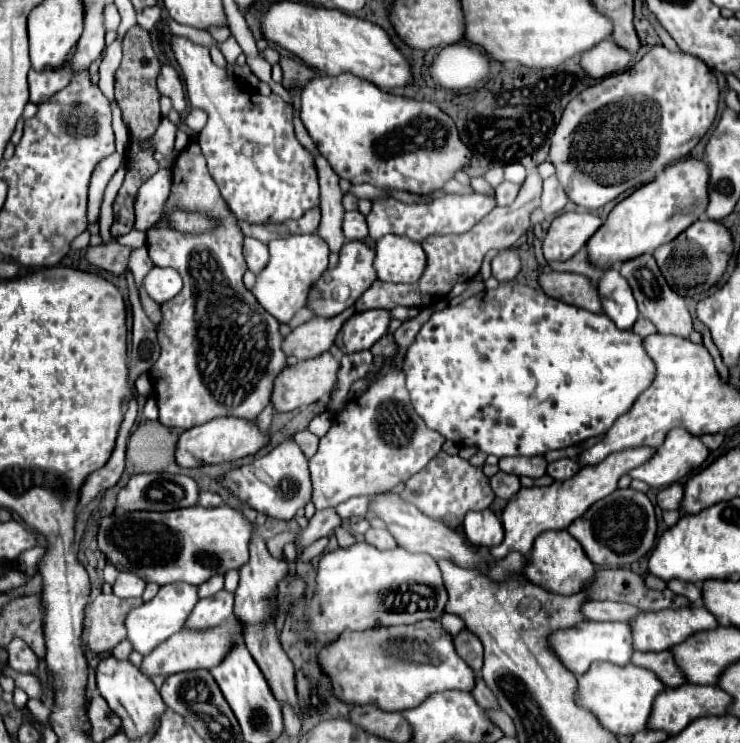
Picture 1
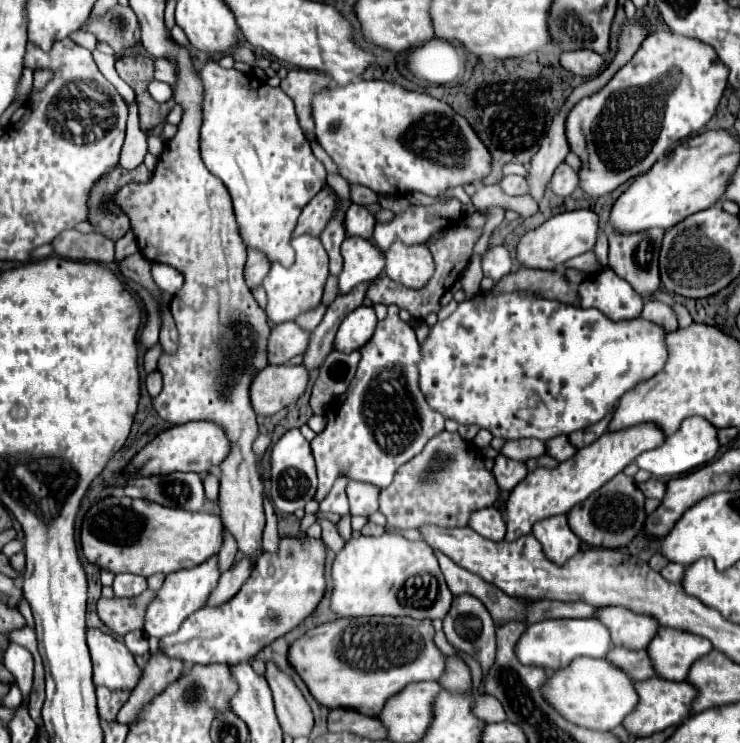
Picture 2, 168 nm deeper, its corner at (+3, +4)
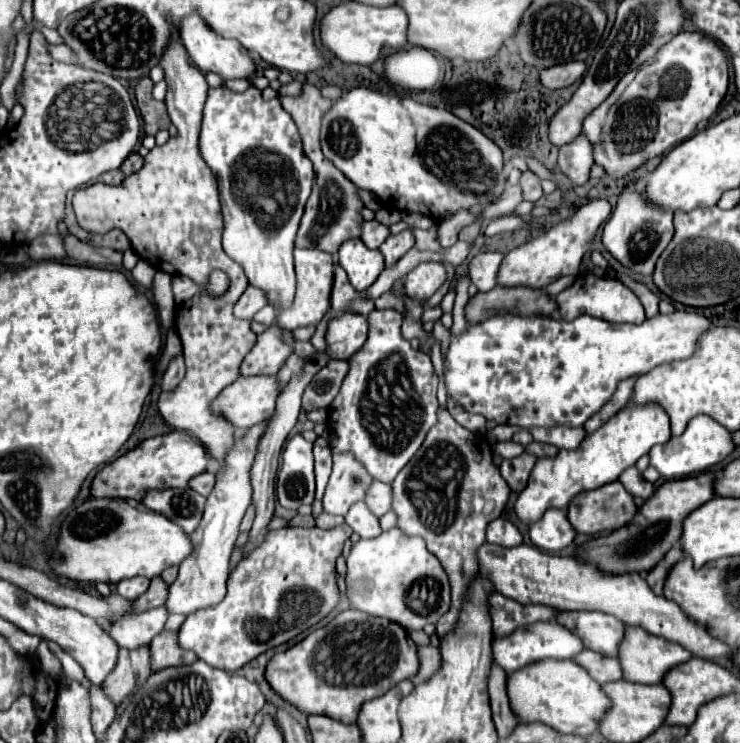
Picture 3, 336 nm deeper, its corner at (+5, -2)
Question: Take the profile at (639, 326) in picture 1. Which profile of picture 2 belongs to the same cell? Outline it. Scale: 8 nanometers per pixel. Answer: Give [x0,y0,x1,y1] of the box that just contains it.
[640,300,678,332]

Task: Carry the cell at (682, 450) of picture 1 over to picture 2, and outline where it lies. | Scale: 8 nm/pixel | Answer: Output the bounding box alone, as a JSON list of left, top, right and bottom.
[634,418,720,478]

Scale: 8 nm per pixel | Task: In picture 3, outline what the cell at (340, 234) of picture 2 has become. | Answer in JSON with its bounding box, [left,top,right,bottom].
[332,264,374,316]

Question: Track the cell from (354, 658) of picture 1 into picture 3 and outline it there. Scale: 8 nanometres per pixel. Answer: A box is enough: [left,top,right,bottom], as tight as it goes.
[264,610,418,722]

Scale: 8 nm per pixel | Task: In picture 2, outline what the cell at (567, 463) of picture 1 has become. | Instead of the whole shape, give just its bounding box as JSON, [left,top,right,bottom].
[546,436,576,462]

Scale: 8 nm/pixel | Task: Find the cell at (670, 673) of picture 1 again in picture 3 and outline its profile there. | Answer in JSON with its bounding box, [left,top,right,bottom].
[574,650,622,684]

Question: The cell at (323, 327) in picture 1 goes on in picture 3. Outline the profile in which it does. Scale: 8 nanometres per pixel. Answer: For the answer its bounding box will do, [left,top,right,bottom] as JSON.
[240,324,290,376]

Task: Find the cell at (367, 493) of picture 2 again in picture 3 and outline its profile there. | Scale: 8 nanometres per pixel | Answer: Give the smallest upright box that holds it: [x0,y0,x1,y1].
[364,480,392,516]

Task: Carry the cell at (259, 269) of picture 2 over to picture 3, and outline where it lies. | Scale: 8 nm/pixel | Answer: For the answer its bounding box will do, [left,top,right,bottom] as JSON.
[234,286,266,320]

